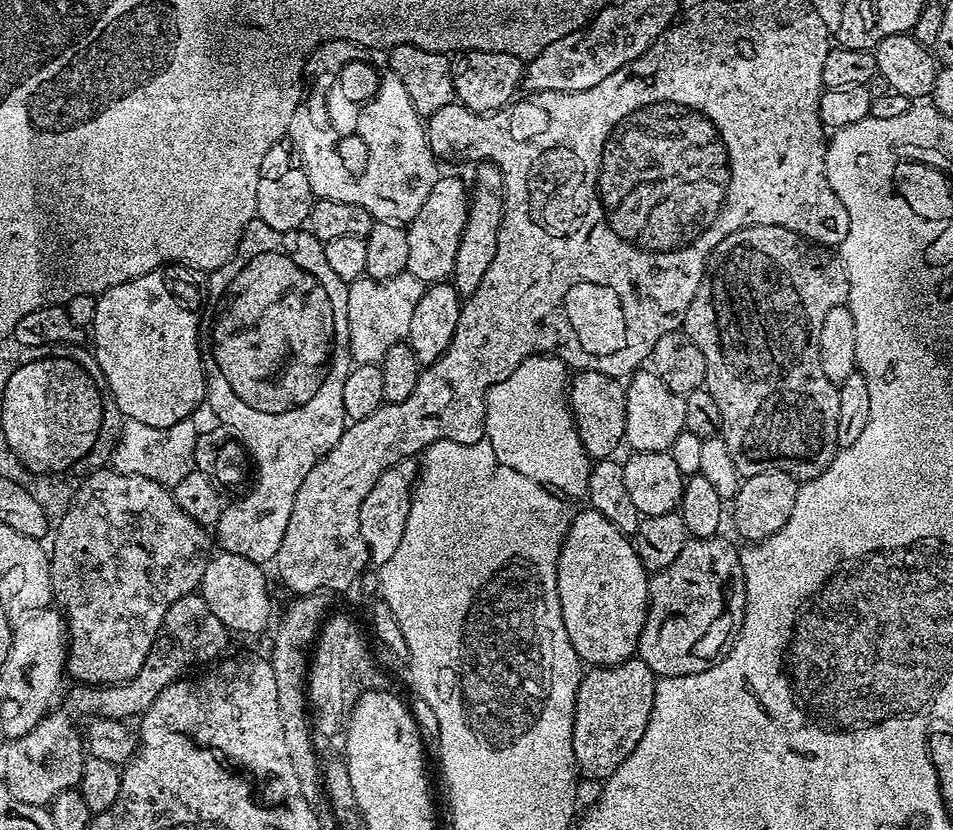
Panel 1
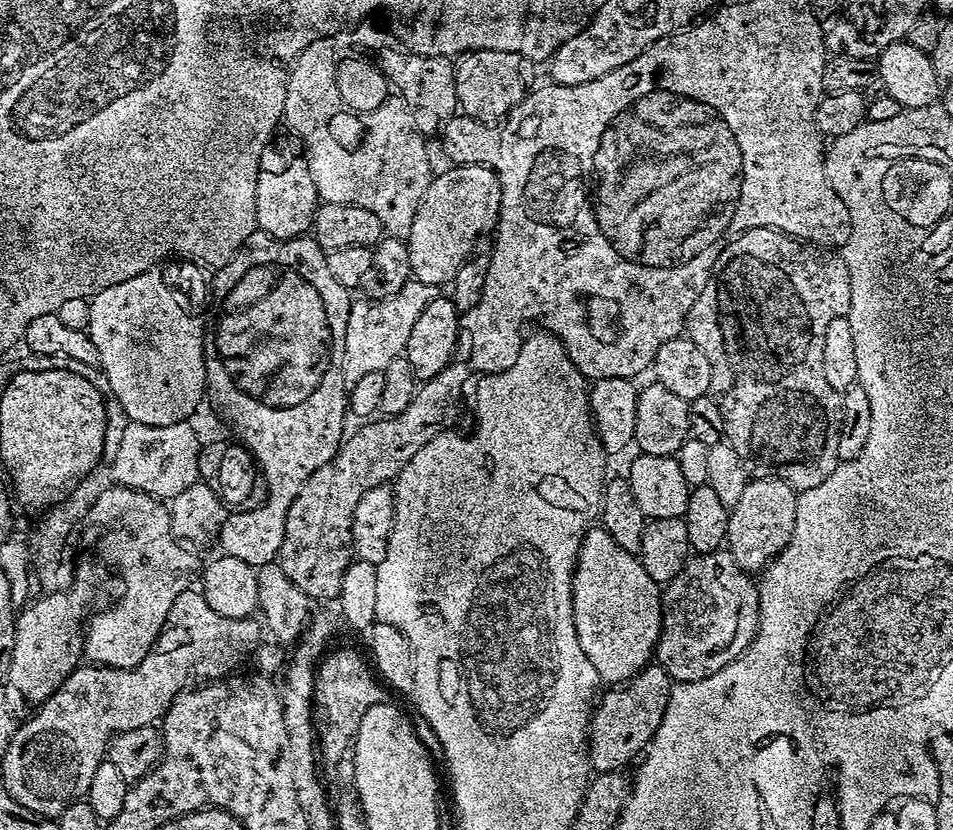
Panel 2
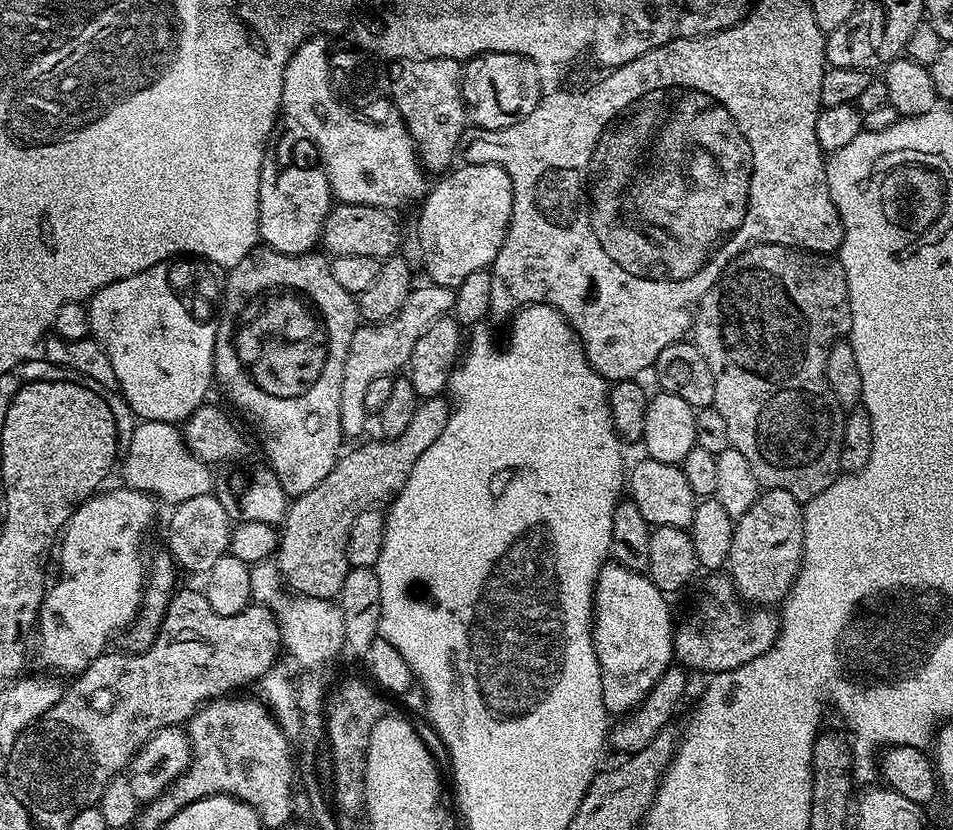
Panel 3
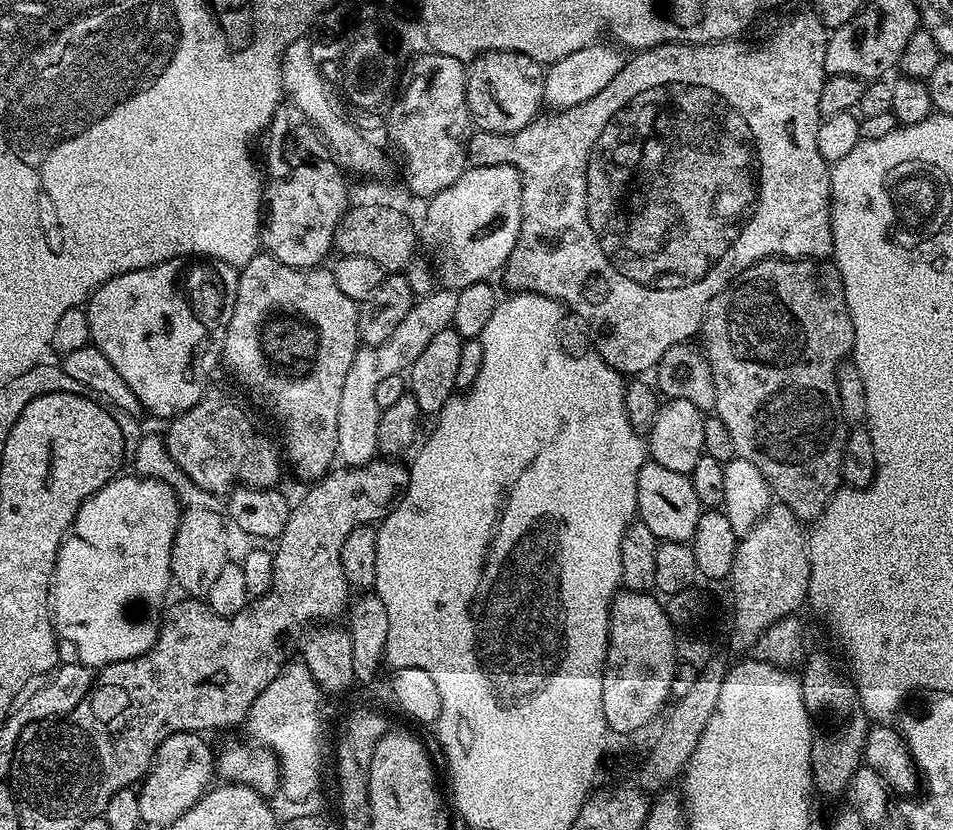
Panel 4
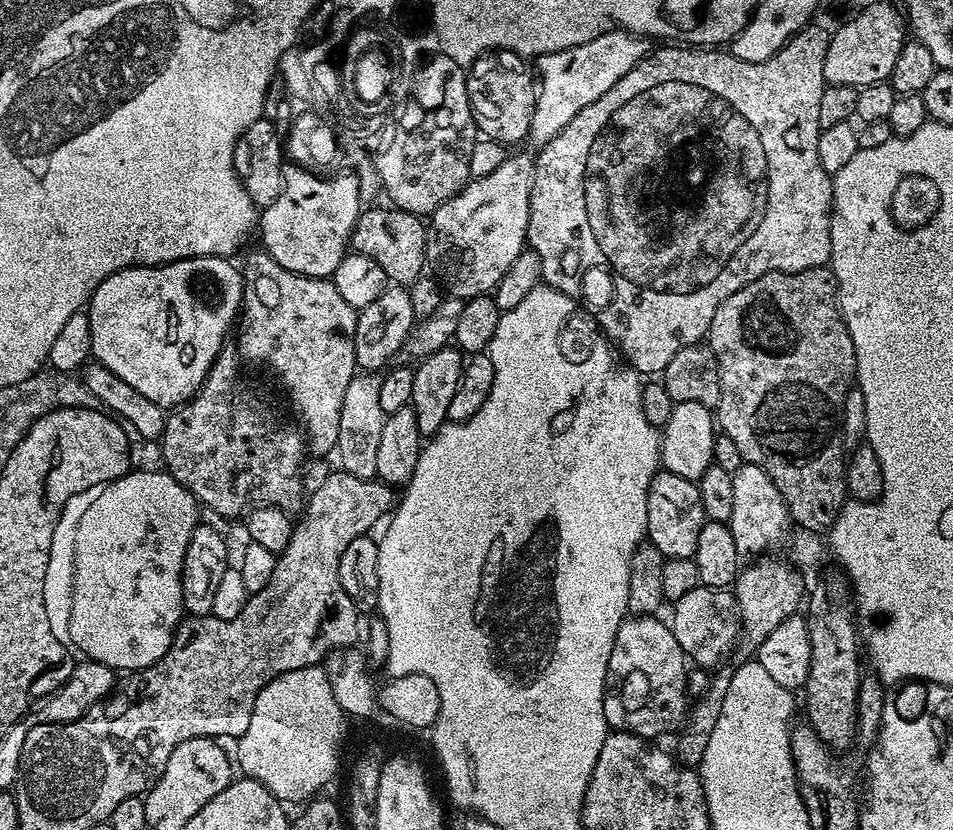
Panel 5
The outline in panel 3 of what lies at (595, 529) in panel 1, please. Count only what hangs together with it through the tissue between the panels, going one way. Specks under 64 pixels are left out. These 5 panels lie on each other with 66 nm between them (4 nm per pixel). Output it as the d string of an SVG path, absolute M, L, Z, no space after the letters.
M605 563L596 575L596 588L592 592L592 641L600 663L604 706L609 713L631 713L673 663L674 623L672 612L668 609L668 600L666 593L647 574L630 570L622 564Z

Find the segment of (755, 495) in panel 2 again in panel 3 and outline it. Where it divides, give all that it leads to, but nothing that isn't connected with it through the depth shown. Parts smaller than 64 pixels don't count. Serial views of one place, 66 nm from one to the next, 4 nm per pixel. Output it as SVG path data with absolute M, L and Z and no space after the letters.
M770 488L761 491L754 506L750 506L750 510L735 521L726 568L732 571L732 580L737 588L735 591L741 601L749 605L776 606L796 579L803 554L804 509L801 501L786 490Z

